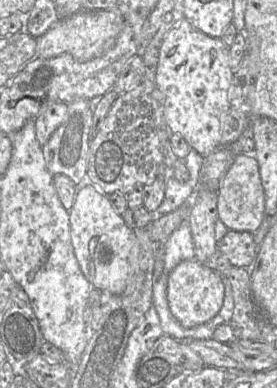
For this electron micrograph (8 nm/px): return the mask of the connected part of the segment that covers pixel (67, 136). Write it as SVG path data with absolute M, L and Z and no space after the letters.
M79 99L68 104L68 112L65 120L43 147L47 170L53 176L64 174L68 176L75 185L78 185L86 177L92 124L93 110L89 100Z

